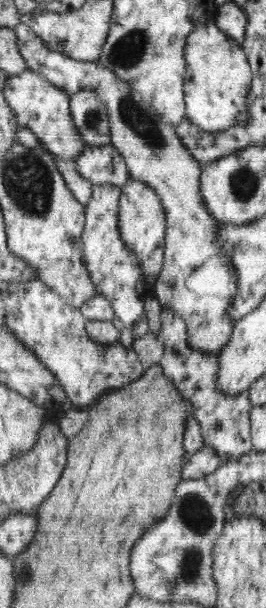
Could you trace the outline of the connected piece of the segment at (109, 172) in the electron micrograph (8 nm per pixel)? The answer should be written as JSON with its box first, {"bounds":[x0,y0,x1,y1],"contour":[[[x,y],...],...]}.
{"bounds":[75,144,129,188],"contour":[[[111,144],[86,146],[75,162],[79,174],[93,185],[112,184],[121,188],[129,179],[124,157]]]}

